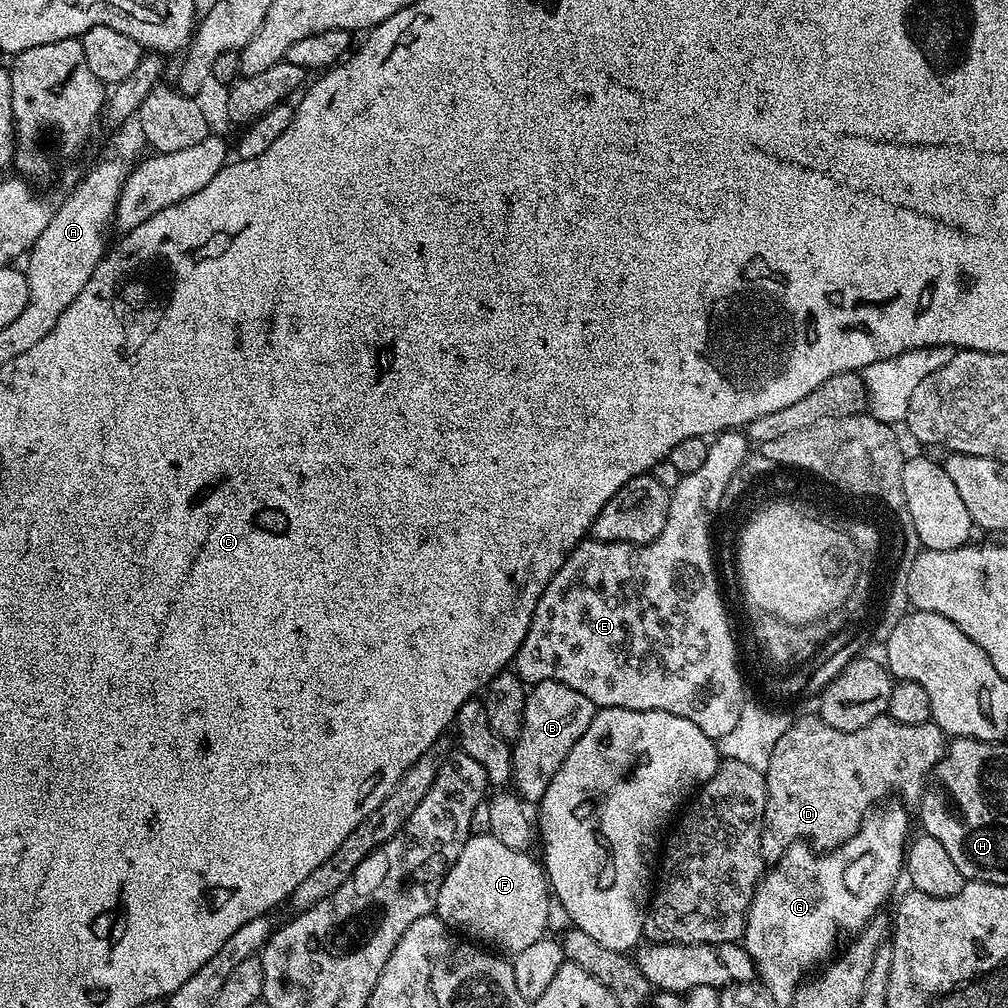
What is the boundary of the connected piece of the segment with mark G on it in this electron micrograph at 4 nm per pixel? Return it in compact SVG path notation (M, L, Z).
M888 802L869 812L868 815L865 816L863 824L860 825L860 829L856 831L856 834L851 836L844 844L841 844L839 848L819 852L814 850L812 845L807 842L794 843L784 851L780 860L775 861L774 866L769 867L767 871L765 871L760 883L756 886L756 893L748 907L748 917L746 918L742 943L746 954L750 954L750 958L756 964L756 975L759 983L768 995L771 996L777 1006L791 1005L792 1001L796 998L796 990L801 981L803 981L817 965L827 961L829 957L837 951L836 939L839 938L840 932L848 932L847 934L861 932L861 930L872 921L873 916L881 911L880 907L887 902L888 895L895 890L896 879L898 879L899 876L901 879L902 873L906 868L906 849L910 844L910 835L908 836L908 812L903 807L907 808L900 802Z

